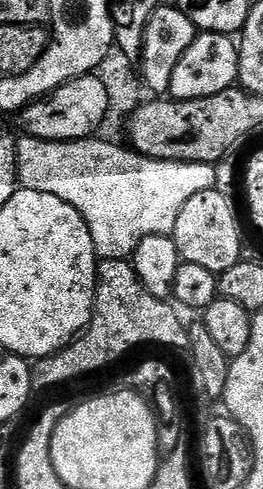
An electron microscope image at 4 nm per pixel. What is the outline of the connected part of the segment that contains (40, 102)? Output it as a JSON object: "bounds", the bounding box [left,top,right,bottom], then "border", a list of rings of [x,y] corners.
{"bounds":[22,75,108,141],"border":[[[96,75],[79,77],[68,81],[62,87],[58,87],[52,93],[39,97],[33,105],[28,105],[22,111],[24,117],[23,132],[30,137],[37,137],[43,141],[82,141],[93,136],[95,129],[99,130],[104,124],[108,109],[106,88]]]}

